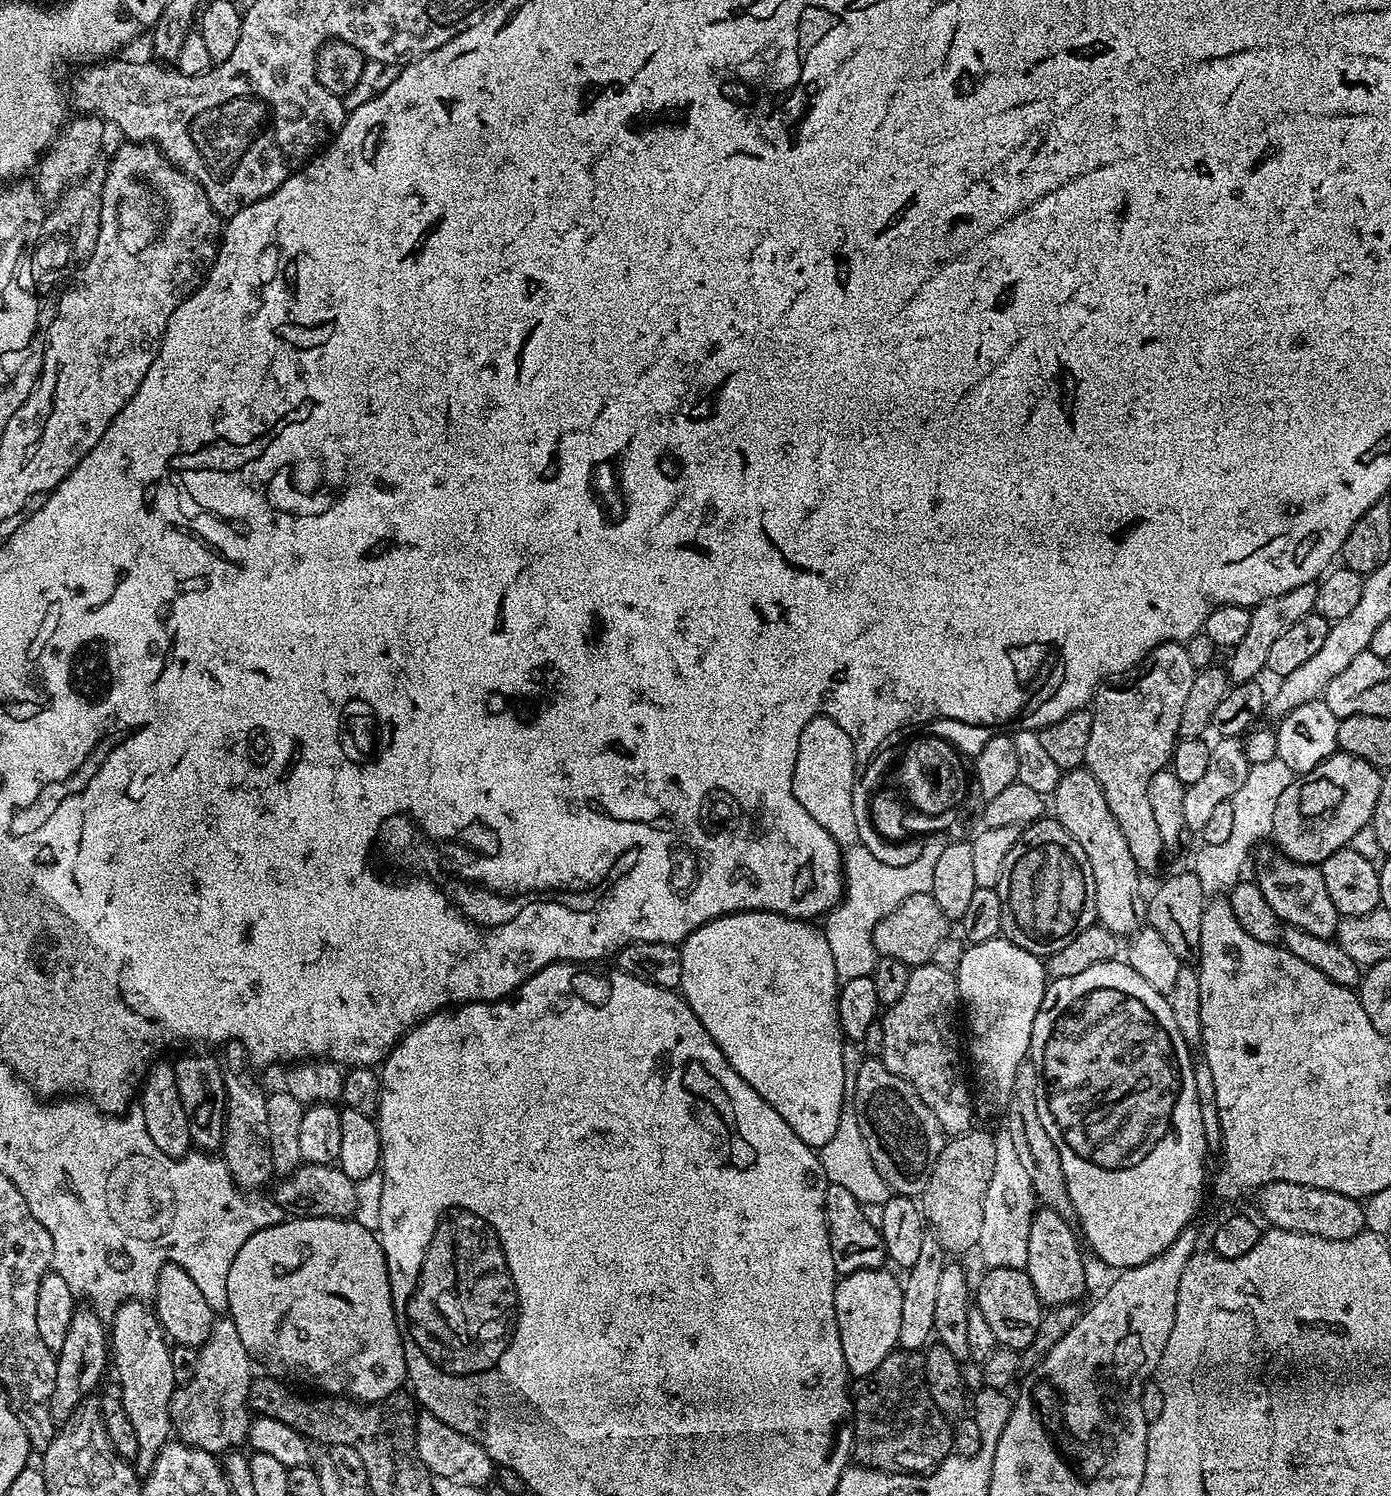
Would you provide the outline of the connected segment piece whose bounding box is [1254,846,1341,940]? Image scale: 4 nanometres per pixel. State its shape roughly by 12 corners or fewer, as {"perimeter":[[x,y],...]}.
{"perimeter":[[1275,847],[1254,882],[1285,925],[1333,939],[1341,917],[1320,867]]}

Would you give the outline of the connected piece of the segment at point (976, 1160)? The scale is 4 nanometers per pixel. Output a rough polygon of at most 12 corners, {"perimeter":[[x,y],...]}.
{"perimeter":[[991,1131],[945,1143],[922,1193],[948,1254],[980,1243]]}

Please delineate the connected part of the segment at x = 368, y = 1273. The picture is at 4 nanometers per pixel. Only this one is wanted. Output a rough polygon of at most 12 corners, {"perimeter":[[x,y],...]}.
{"perimeter":[[354,1218],[246,1238],[253,1361],[366,1404],[408,1380],[384,1251]]}

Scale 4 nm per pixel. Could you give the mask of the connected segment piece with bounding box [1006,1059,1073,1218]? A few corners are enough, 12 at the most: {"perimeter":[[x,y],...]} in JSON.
{"perimeter":[[1040,1073],[1014,1074],[1006,1130],[1037,1201],[1073,1215],[1058,1146],[1038,1118]]}

